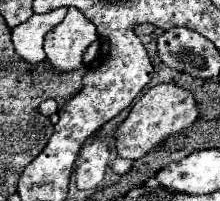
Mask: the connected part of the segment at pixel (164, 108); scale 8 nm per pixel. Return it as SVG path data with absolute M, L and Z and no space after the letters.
M162 83L156 87L150 87L146 95L140 97L138 103L134 103L130 115L124 119L122 125L114 129L116 137L116 151L124 159L140 159L148 151L152 151L158 143L168 139L170 135L180 133L182 129L188 129L198 119L198 107L194 103L194 97L190 91L174 85L174 83Z

